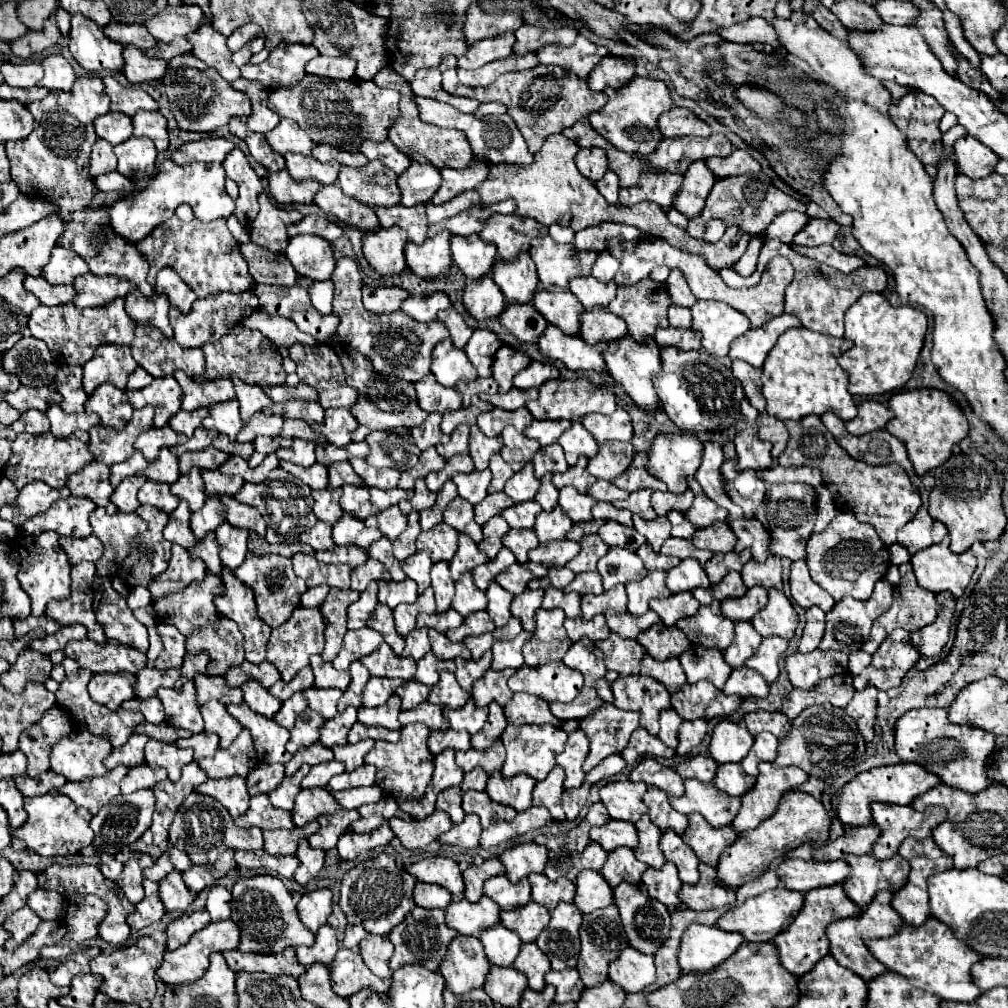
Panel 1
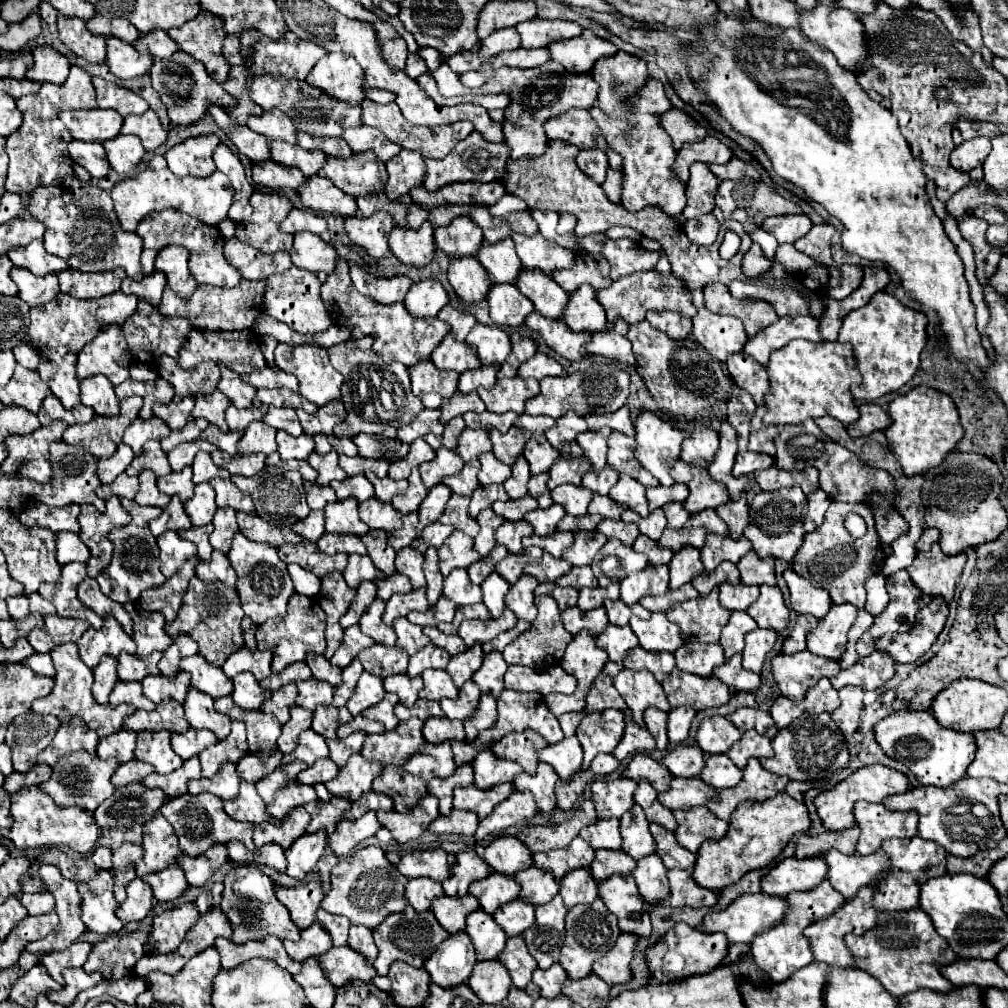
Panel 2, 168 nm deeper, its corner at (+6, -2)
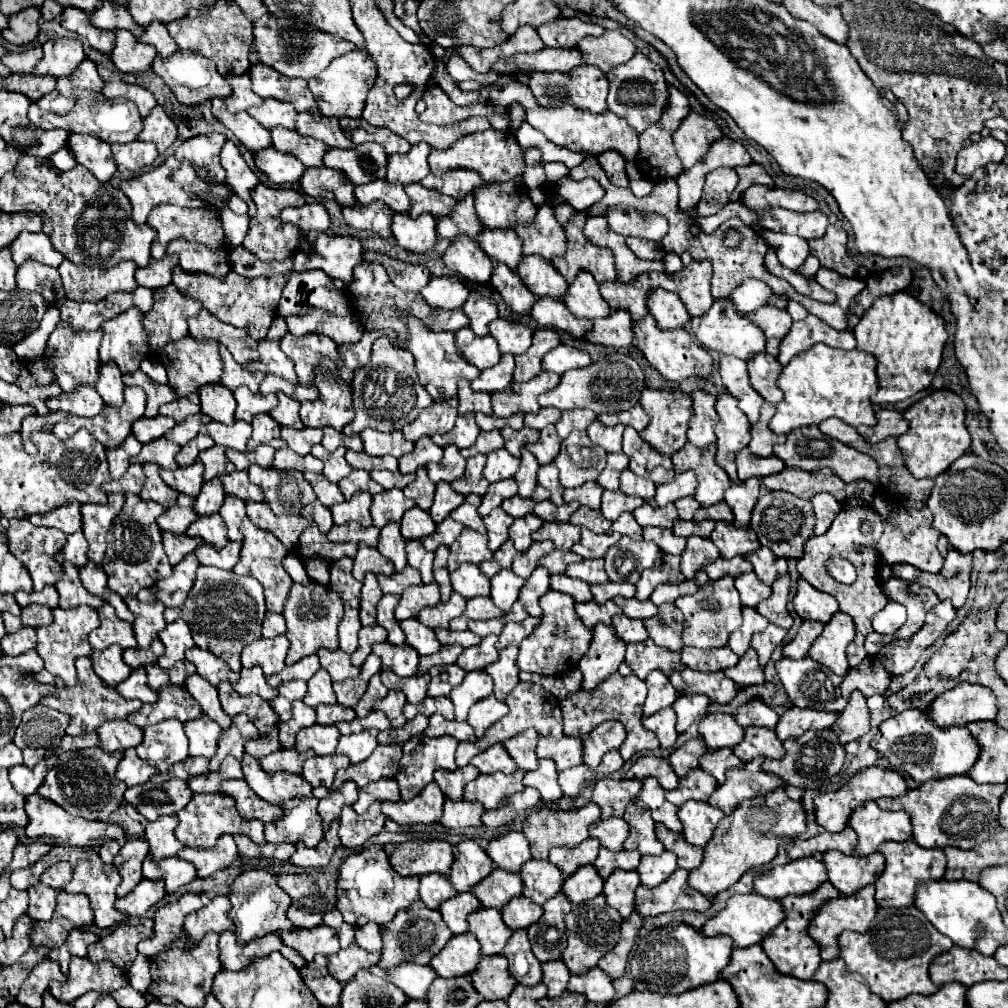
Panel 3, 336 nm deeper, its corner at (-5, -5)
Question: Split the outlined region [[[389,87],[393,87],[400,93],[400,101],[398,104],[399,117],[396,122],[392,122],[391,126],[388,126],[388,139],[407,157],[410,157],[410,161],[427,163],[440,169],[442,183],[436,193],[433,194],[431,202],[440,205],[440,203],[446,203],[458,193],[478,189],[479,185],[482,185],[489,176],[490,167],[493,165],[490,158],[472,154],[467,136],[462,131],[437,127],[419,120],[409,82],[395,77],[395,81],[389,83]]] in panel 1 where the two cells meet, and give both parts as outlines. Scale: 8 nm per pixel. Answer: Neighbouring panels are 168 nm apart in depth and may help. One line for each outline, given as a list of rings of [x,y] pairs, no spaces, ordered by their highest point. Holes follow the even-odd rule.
[[[395,77],[395,81],[389,83],[389,87],[393,87],[400,93],[400,101],[398,104],[399,117],[396,122],[392,122],[391,126],[388,126],[388,139],[407,157],[410,157],[412,162],[427,163],[440,170],[443,170],[443,168],[464,169],[467,167],[472,158],[472,149],[470,149],[467,136],[458,129],[437,127],[419,120],[409,82]]]
[[[472,154],[471,162],[464,169],[443,168],[440,170],[442,183],[431,202],[440,205],[446,203],[458,193],[476,190],[489,176],[492,167],[490,158]]]

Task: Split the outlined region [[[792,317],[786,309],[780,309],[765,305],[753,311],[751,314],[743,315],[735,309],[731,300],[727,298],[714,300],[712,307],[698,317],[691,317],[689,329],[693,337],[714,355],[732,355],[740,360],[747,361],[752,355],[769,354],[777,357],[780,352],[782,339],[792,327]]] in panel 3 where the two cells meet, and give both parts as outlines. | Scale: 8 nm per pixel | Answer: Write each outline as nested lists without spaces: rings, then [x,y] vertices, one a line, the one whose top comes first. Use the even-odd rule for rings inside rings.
[[[727,298],[714,300],[712,307],[698,317],[691,317],[688,327],[693,337],[714,355],[732,355],[747,361],[752,355],[765,353],[765,334],[756,327],[750,317],[739,313],[731,300]]]
[[[765,305],[745,316],[750,317],[755,326],[760,328],[761,332],[764,332],[765,354],[777,357],[782,339],[785,338],[792,327],[793,321],[790,313],[786,309]]]

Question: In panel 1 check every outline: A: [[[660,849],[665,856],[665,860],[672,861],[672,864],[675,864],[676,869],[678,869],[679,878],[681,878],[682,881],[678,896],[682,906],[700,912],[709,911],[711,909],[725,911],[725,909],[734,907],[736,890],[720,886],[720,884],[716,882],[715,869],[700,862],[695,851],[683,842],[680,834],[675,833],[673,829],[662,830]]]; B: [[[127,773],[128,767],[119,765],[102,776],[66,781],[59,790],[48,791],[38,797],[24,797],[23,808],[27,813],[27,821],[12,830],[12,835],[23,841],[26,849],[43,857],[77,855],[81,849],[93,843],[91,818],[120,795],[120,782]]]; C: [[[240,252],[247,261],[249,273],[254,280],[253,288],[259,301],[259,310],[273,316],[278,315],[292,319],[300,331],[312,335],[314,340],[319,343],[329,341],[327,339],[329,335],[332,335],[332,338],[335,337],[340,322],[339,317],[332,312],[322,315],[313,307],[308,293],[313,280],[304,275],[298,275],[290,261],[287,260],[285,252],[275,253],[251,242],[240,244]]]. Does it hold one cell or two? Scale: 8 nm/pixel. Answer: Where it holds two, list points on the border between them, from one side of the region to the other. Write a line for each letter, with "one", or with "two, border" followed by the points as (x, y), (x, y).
A: two, border (699, 861), (697, 866), (698, 879), (693, 883), (682, 884)
B: two, border (58, 792), (66, 794), (76, 804), (86, 808), (93, 815)
C: two, border (298, 275), (292, 285), (254, 284)

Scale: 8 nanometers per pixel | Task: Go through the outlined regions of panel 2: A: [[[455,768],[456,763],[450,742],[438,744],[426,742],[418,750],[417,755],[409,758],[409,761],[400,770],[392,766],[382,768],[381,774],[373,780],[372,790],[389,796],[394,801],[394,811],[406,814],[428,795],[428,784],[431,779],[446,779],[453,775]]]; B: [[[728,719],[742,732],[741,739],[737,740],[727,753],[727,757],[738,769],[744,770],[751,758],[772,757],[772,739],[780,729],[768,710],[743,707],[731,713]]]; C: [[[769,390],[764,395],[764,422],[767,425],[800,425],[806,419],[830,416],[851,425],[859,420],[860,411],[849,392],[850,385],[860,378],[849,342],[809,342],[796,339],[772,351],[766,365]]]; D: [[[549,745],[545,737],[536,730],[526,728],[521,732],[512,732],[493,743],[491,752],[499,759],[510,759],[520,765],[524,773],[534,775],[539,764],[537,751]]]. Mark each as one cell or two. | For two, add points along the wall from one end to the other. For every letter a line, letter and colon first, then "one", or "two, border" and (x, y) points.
A: one
B: two, border (742, 732), (754, 729), (761, 734), (765, 734), (771, 740)
C: one
D: one

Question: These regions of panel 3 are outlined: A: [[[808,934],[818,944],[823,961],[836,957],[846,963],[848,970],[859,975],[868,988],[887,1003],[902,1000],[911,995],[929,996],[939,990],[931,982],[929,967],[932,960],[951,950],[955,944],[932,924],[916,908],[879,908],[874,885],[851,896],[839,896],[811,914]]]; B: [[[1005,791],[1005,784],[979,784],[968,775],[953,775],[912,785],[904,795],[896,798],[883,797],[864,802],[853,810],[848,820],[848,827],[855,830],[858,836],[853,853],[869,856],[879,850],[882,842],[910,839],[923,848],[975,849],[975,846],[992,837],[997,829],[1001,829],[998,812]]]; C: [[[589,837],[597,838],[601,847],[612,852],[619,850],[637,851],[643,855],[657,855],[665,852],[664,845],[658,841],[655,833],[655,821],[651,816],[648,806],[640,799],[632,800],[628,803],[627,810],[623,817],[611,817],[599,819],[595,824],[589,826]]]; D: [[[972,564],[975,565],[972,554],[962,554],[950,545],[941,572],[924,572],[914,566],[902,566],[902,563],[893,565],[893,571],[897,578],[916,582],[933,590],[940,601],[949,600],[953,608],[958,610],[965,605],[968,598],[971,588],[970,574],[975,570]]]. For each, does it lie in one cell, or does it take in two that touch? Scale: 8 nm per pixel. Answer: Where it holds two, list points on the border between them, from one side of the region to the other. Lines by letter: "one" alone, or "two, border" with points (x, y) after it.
A: two, border (878, 906), (868, 929), (863, 932), (844, 930), (838, 936), (836, 942), (839, 956)
B: two, border (876, 801), (884, 809), (894, 810), (902, 808), (908, 814), (912, 838)
C: two, border (623, 817), (628, 827), (628, 834), (622, 845), (623, 848)
D: one

